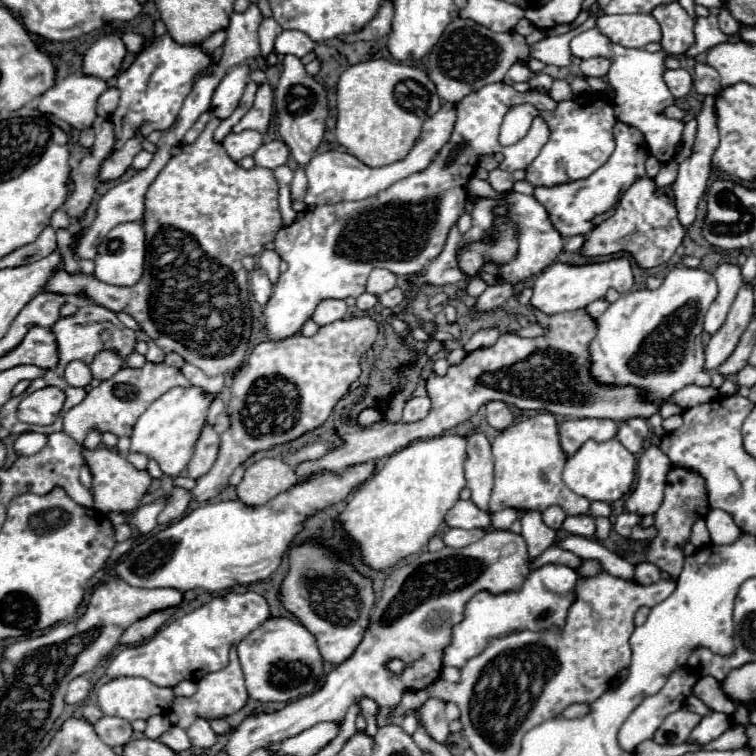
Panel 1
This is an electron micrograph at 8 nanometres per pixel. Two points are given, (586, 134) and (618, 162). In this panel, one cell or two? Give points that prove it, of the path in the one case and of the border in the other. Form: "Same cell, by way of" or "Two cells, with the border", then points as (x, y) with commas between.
Two cells, with the border (561, 185), (588, 178), (588, 176), (591, 176), (600, 166), (603, 166), (608, 161), (615, 148), (613, 127), (617, 120)

